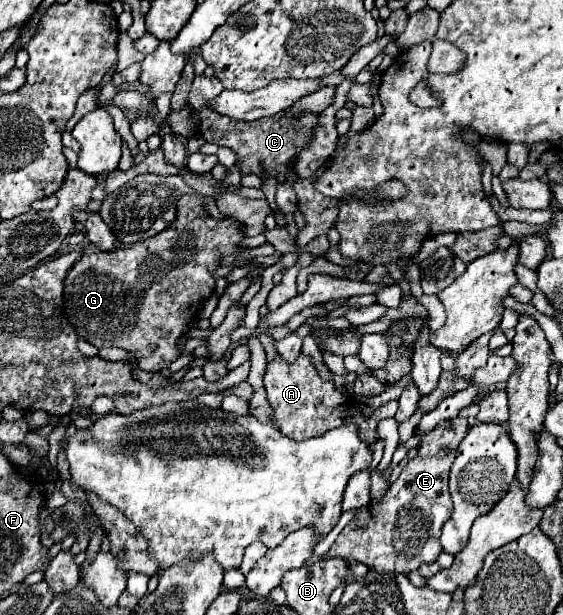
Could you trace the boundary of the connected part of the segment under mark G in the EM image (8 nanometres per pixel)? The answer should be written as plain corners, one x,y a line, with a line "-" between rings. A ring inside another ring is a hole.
186,194
178,200
174,224
150,240
122,244
122,248
114,248
114,252
102,252
100,248
94,248
94,244
84,246
82,258
70,268
64,280
64,308
68,320
78,336
96,348
122,348
134,354
138,366
148,372
168,368
182,354
178,348
178,338
184,336
186,326
198,316
202,298
214,292
212,272
218,268
218,260
232,254
242,238
244,234
238,230
236,220
214,220
198,196

